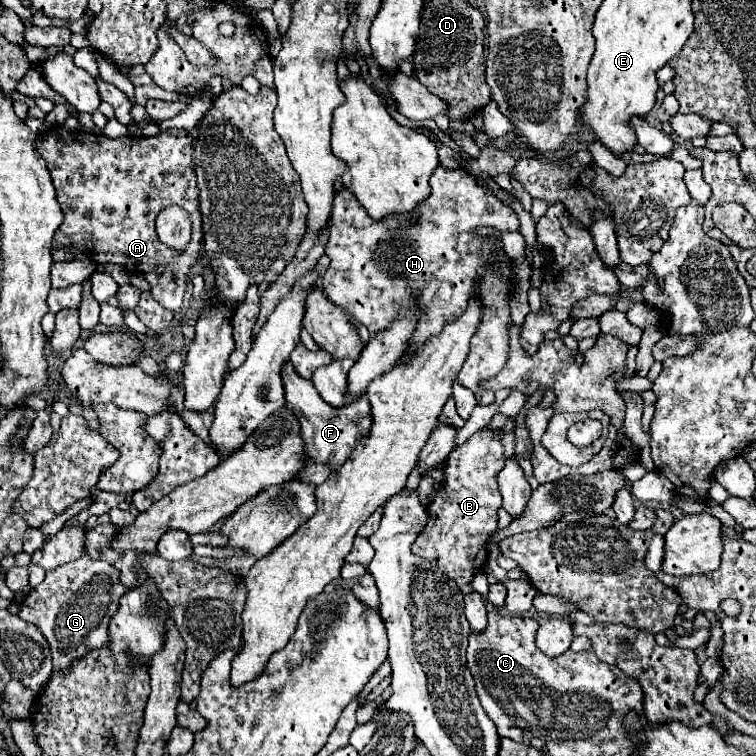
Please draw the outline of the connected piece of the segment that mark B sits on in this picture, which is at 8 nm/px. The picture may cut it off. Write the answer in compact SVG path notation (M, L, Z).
M480 430L470 440L454 448L444 466L446 480L440 484L434 500L428 506L430 520L412 544L412 552L436 560L442 574L458 584L462 594L474 592L472 578L484 570L488 560L488 538L498 524L498 508L502 496L496 476L504 468L504 448L494 436L494 430Z

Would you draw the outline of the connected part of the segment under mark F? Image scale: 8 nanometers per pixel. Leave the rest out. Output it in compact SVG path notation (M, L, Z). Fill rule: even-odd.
M286 364L286 368L282 368L282 380L286 388L286 408L292 408L292 412L300 420L300 426L302 426L300 434L306 444L306 452L310 460L322 462L332 470L340 468L344 464L344 456L350 456L350 452L354 450L356 440L360 436L366 436L366 432L370 432L372 420L370 420L370 404L366 396L362 394L356 402L342 408L334 408L322 400L322 396L316 392L310 380L302 380L294 372L292 364Z

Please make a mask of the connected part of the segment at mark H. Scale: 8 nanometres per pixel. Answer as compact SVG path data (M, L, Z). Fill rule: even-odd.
M440 166L440 168L434 172L434 176L430 178L430 186L432 186L430 198L426 198L426 200L418 206L418 216L420 216L418 222L412 222L414 216L410 216L410 220L402 220L402 222L400 222L400 220L382 220L382 222L370 220L370 216L366 216L366 212L362 212L362 206L358 206L358 200L354 200L354 198L350 196L350 192L346 192L346 190L338 192L336 198L334 198L334 206L332 206L330 240L328 240L328 244L326 244L326 254L330 256L330 266L328 266L328 270L324 272L324 276L322 276L322 286L324 286L326 296L328 296L336 306L344 308L356 322L364 324L364 326L370 330L370 334L380 332L382 328L386 328L386 326L394 320L394 316L398 316L398 312L400 312L402 308L412 308L412 306L418 304L420 310L422 310L422 314L420 314L418 326L416 326L416 330L414 330L414 334L412 334L412 338L410 338L410 346L412 346L412 348L418 348L424 340L428 340L430 336L436 336L438 332L442 332L442 324L456 320L456 316L460 316L460 314L466 310L470 292L472 292L472 290L478 290L480 296L484 296L484 318L482 318L482 324L480 324L478 332L472 336L472 346L470 346L468 358L466 358L466 362L464 362L464 366L462 366L462 370L460 370L460 374L458 374L458 378L456 378L458 384L462 384L462 386L466 386L466 388L470 388L472 392L478 394L478 392L480 392L478 382L484 380L484 378L496 376L496 372L500 372L500 368L506 364L506 356L508 356L508 326L510 326L510 308L508 308L508 300L510 300L510 294L512 294L512 268L510 268L510 258L506 258L506 256L504 256L500 262L494 262L496 250L500 248L500 240L498 240L498 238L494 238L494 236L482 238L482 236L476 236L472 230L474 230L476 226L492 226L494 230L502 230L502 232L504 232L504 230L518 230L520 222L518 222L518 216L514 214L514 210L512 210L510 206L502 204L494 194L490 194L488 190L484 190L484 188L478 184L476 176L472 176L468 170L462 170L462 168L458 168L458 170L446 170L446 168ZM484 260L492 260L492 262L494 262L492 268L494 268L496 272L492 272L490 268L486 268L486 266L484 266Z

